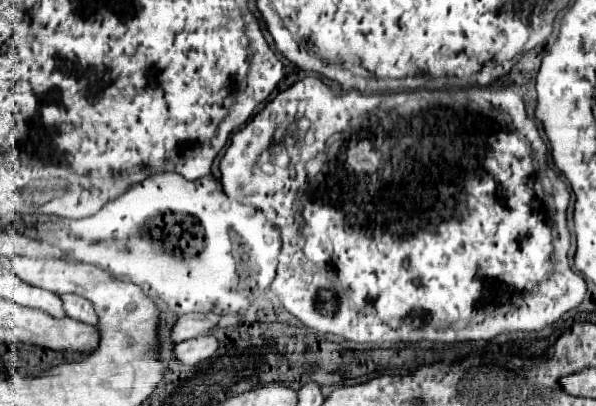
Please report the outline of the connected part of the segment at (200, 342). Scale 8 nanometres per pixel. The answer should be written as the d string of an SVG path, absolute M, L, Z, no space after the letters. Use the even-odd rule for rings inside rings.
M207 335L207 337L195 337L195 339L177 343L175 353L181 363L197 365L199 361L209 359L217 351L217 347L219 347L219 341L213 335Z

